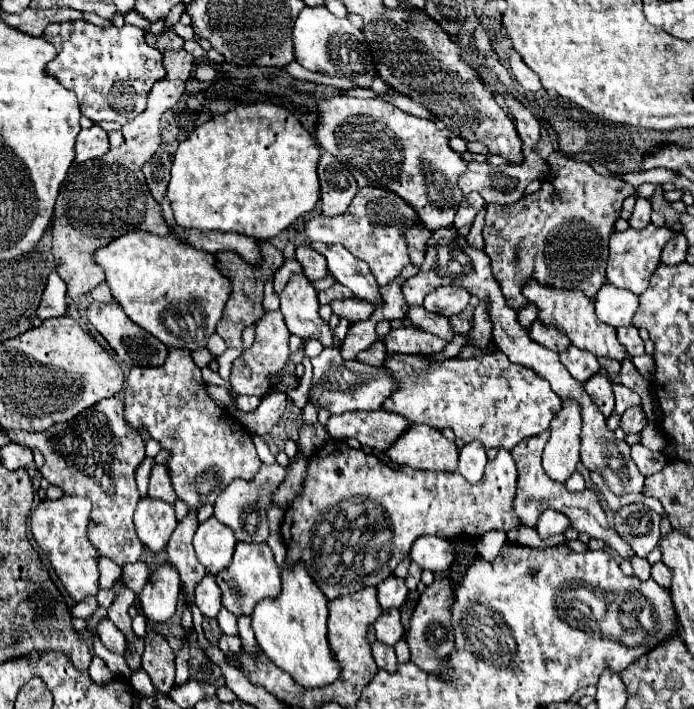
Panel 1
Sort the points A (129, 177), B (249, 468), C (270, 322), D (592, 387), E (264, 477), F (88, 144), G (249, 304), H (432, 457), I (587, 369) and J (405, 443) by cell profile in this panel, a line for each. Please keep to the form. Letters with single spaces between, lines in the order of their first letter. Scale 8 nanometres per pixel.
A
B
C
D
E
F
G
H J
I

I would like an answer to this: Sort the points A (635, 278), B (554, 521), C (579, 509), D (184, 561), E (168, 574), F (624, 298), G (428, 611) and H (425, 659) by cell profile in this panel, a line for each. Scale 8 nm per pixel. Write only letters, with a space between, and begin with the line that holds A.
A
B
C
D
E
F
G H

